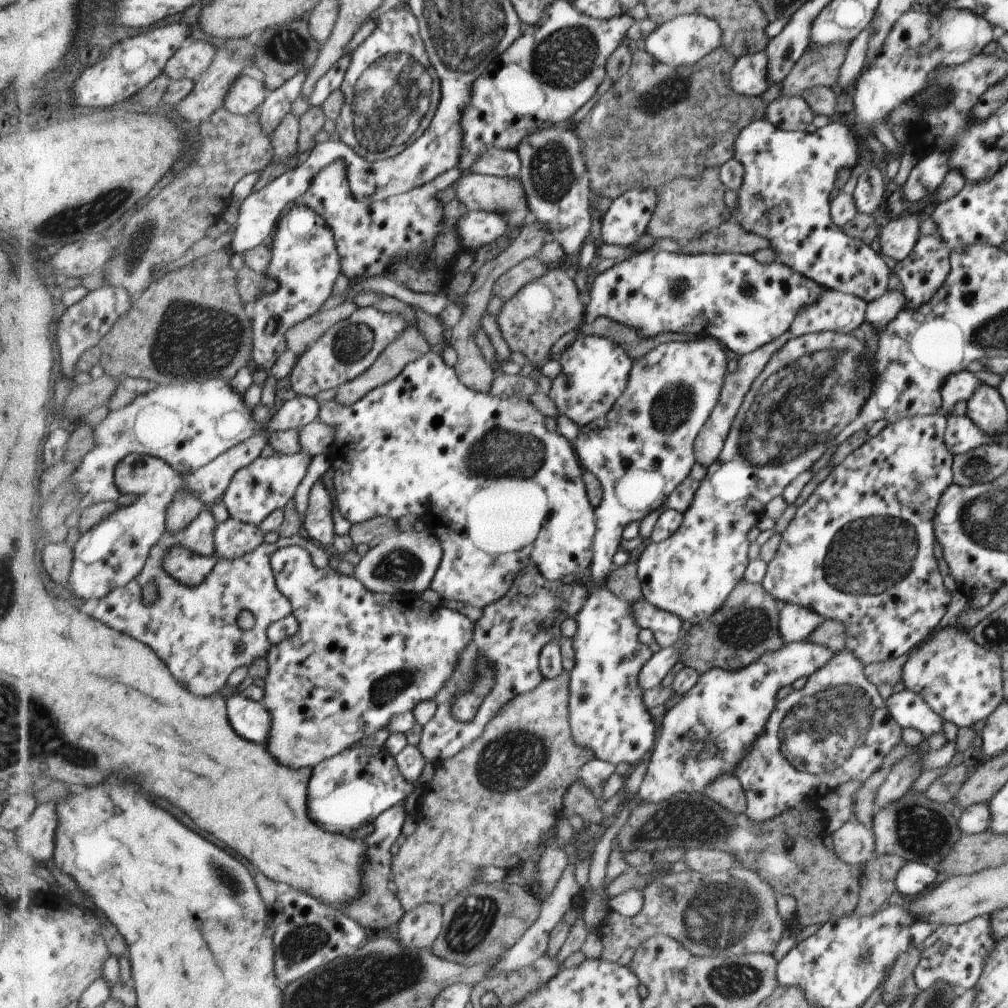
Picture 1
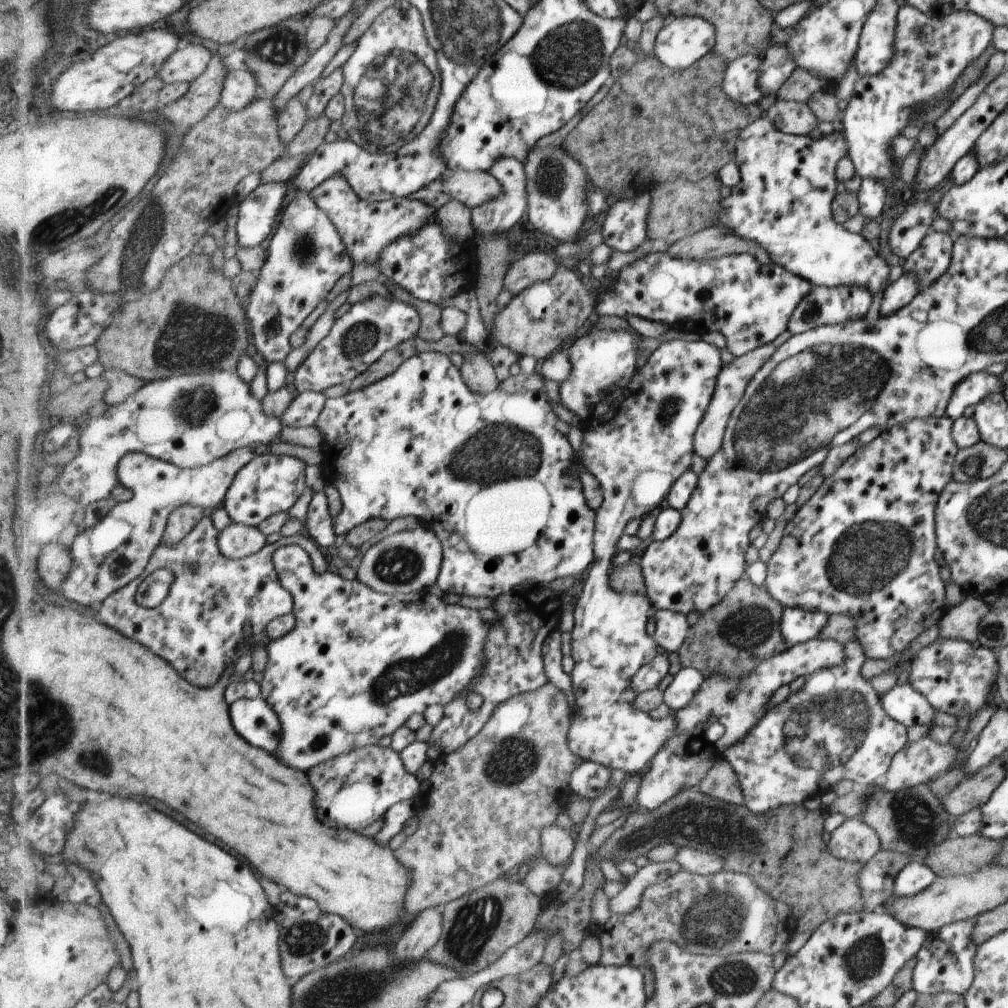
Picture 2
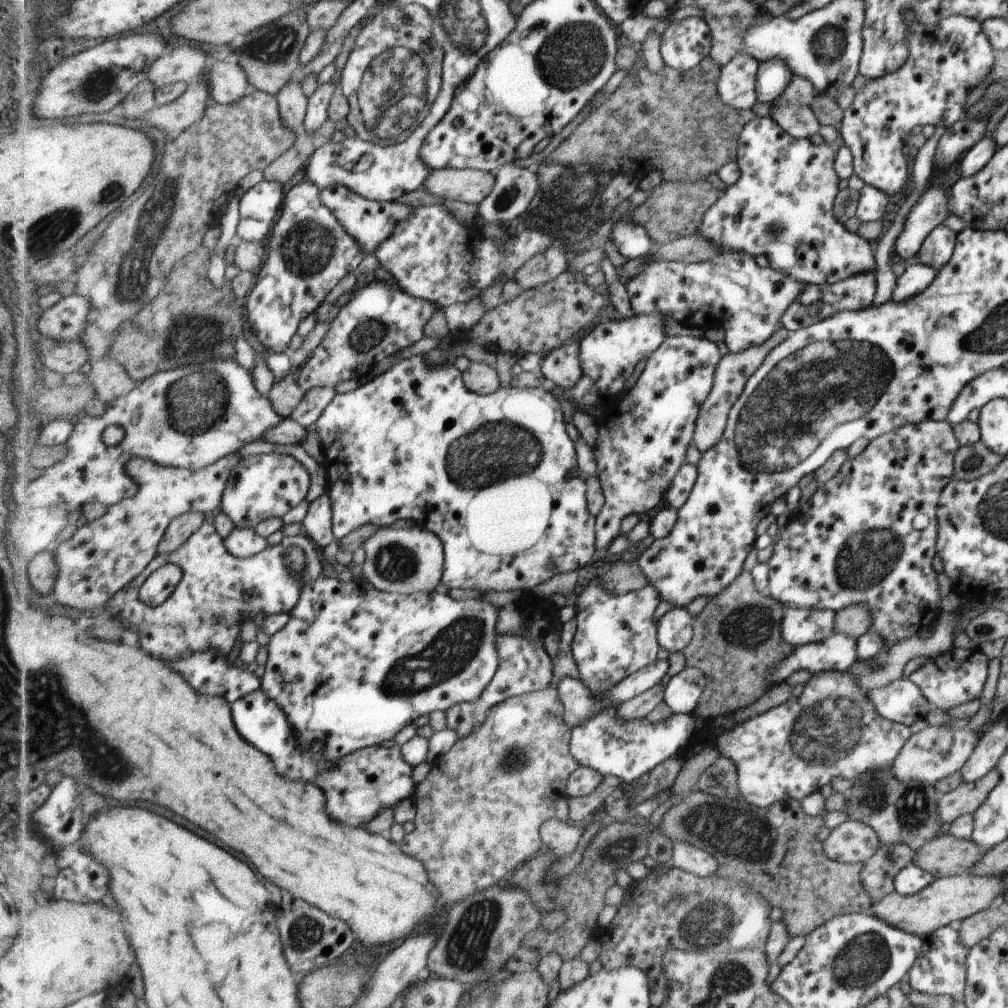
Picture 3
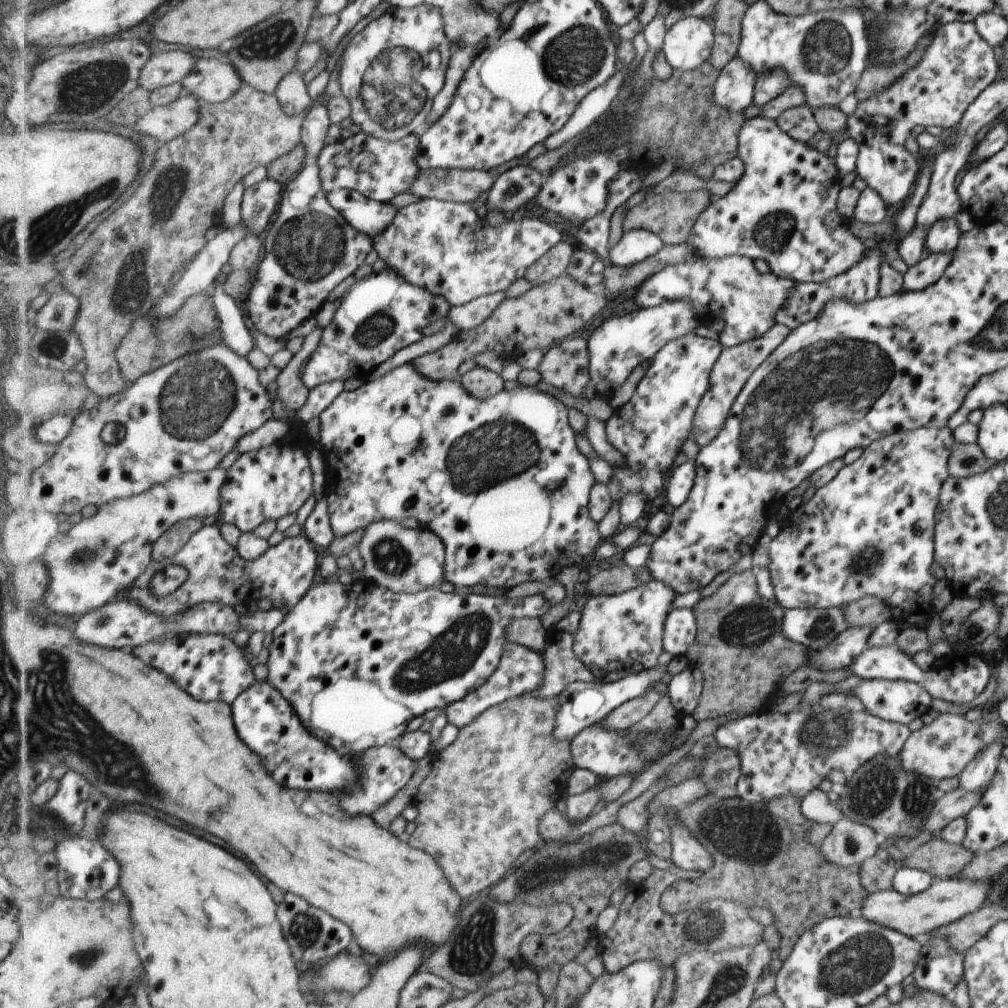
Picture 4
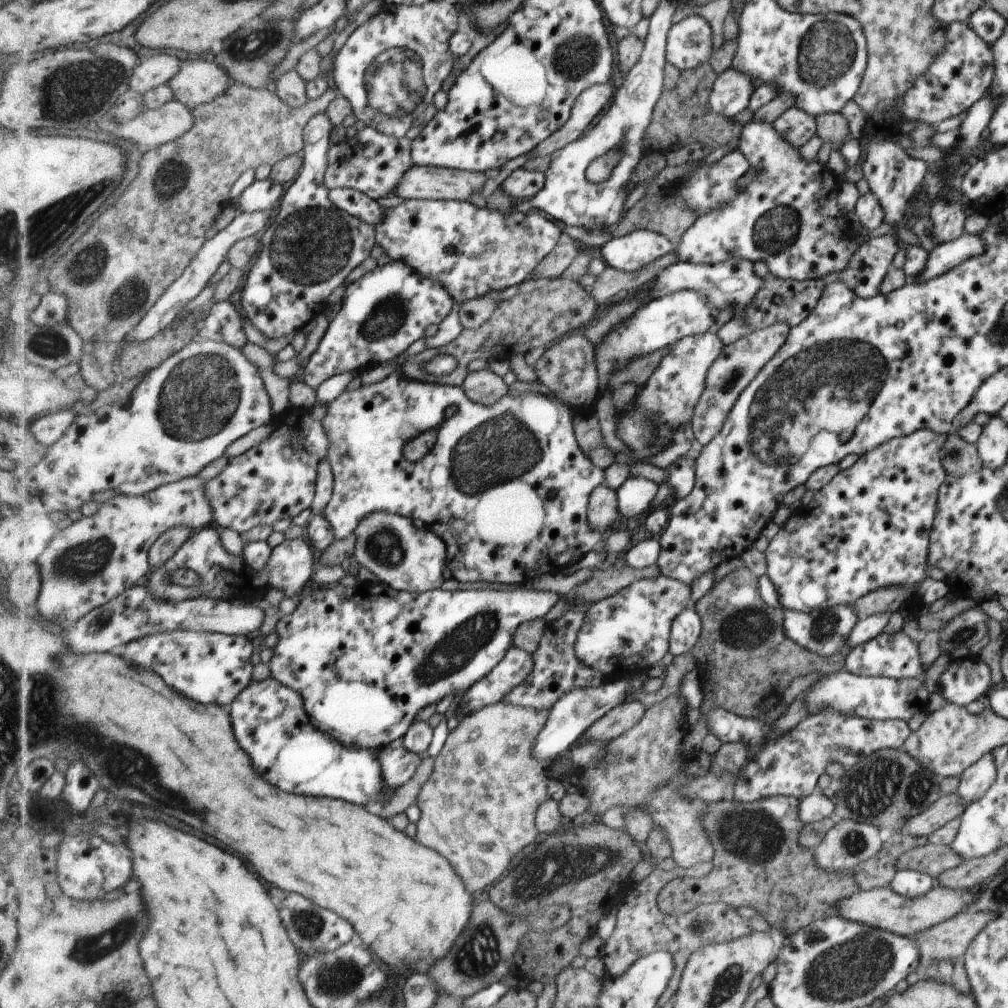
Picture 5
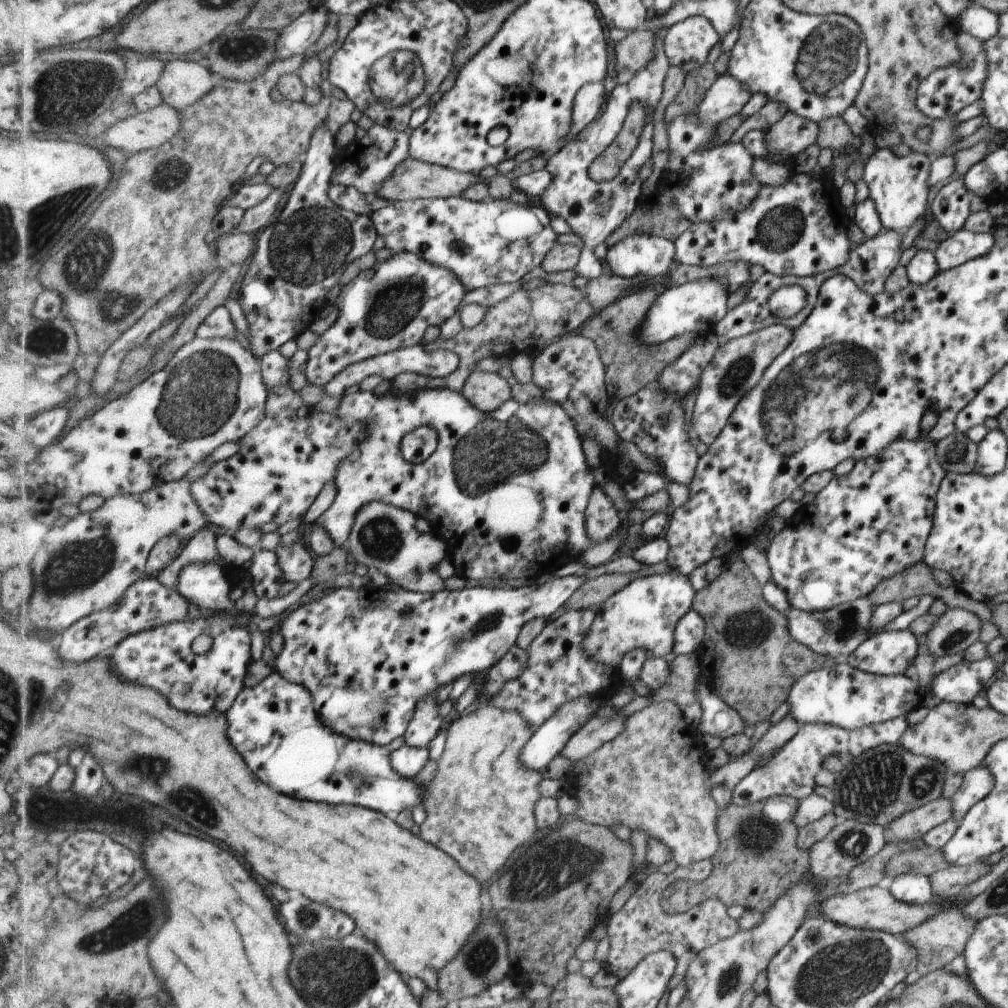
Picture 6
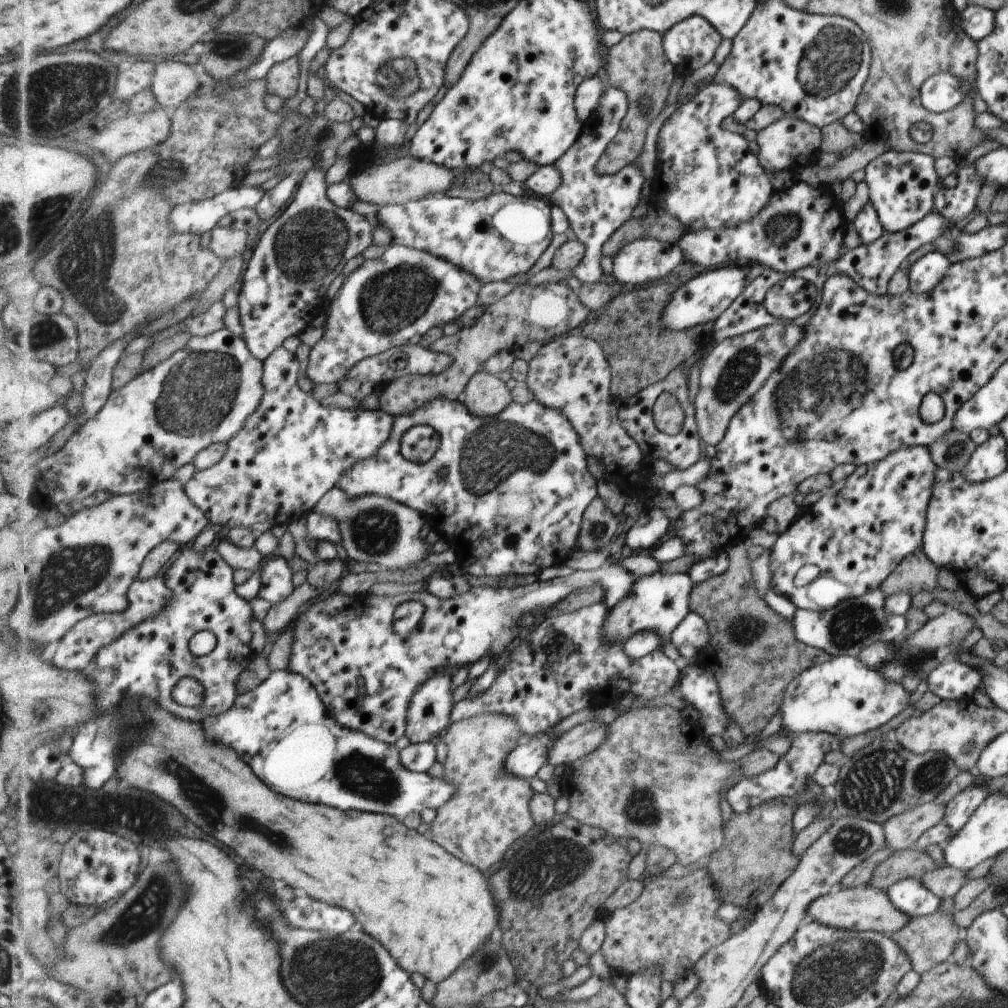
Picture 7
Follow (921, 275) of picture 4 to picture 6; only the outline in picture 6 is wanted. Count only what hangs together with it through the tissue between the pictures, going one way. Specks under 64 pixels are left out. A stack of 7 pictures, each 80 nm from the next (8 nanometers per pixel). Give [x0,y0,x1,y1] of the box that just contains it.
[934,228,993,273]

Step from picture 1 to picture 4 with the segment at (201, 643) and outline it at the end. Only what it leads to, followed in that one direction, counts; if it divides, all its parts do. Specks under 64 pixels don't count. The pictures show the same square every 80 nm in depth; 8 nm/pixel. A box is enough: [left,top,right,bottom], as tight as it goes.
[125,524,319,620]

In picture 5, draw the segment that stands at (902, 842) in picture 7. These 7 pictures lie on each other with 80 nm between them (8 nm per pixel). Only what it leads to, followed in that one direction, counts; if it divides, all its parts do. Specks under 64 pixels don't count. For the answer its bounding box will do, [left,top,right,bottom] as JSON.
[901,792,966,836]

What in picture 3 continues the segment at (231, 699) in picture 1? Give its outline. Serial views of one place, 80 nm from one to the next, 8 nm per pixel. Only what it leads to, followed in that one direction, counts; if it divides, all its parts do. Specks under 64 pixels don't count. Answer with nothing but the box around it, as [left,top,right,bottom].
[232,688,329,782]

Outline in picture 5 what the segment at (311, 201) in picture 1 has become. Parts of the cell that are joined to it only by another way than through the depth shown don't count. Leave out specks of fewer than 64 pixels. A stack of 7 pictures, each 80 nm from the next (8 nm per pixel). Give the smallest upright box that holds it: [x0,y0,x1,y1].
[330,187,388,226]

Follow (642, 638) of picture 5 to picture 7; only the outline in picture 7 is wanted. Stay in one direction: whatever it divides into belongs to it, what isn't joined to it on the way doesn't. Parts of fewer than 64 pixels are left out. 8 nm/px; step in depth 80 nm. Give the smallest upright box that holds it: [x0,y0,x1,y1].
[606,572,693,644]

